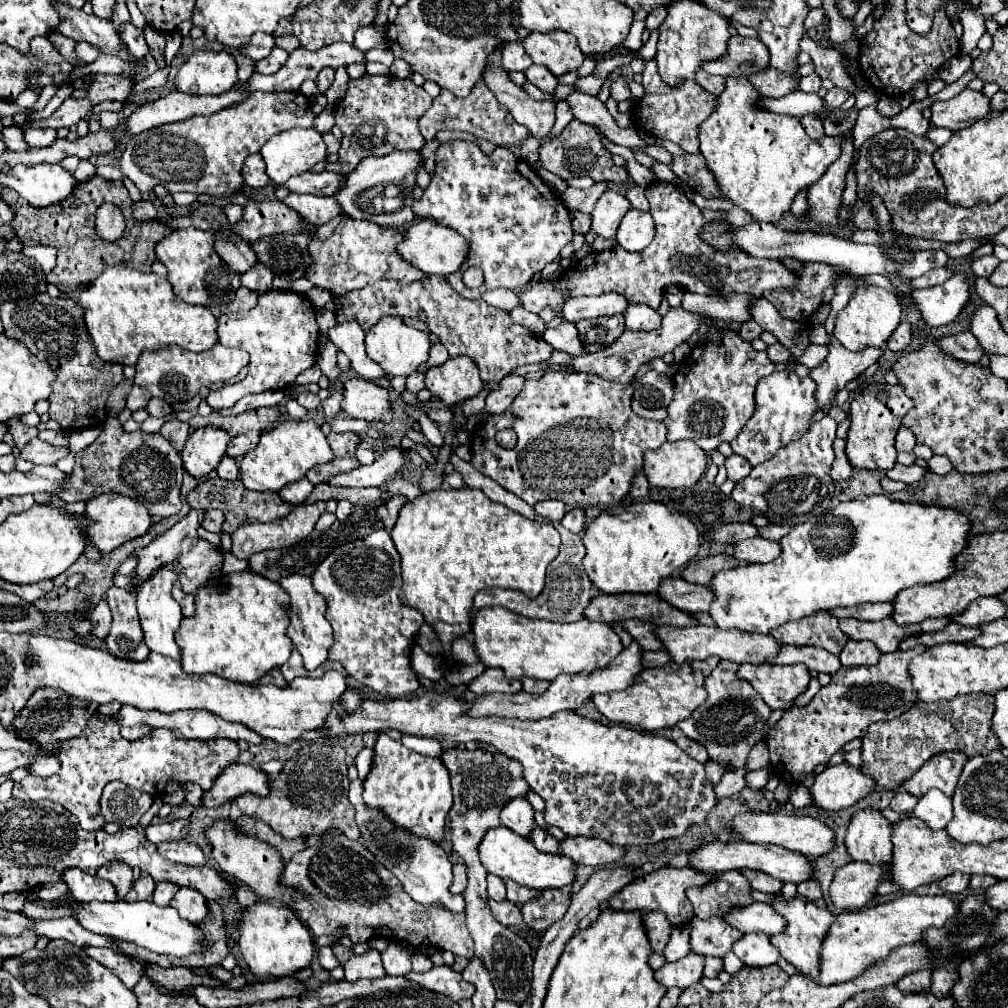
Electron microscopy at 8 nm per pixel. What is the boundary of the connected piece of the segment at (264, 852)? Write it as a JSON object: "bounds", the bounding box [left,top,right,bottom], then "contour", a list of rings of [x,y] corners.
{"bounds":[206,823,292,905],"contour":[[[216,823],[210,829],[206,829],[206,835],[212,843],[212,855],[218,861],[220,869],[226,871],[230,877],[244,881],[258,897],[270,899],[270,901],[280,901],[284,905],[290,903],[292,899],[292,889],[286,889],[284,885],[278,883],[280,869],[284,869],[284,861],[276,849],[272,849],[268,843],[258,841],[254,837],[244,837],[236,831],[234,823]]]}

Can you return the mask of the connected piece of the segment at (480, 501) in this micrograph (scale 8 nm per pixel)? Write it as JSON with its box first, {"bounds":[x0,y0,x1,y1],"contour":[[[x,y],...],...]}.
{"bounds":[392,487,560,665],"contour":[[[470,487],[436,489],[404,503],[392,541],[402,557],[402,601],[418,609],[438,633],[448,665],[454,665],[448,655],[452,641],[470,631],[474,595],[486,587],[502,587],[538,597],[546,567],[560,553],[560,533],[552,523],[526,519]]]}

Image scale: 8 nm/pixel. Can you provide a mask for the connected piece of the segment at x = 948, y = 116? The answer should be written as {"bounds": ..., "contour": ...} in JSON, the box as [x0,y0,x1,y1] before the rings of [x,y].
{"bounds":[932,87,990,131],"contour":[[[966,87],[956,97],[948,101],[936,101],[932,105],[932,125],[956,131],[956,125],[970,127],[990,113],[990,97],[986,97],[982,91]]]}

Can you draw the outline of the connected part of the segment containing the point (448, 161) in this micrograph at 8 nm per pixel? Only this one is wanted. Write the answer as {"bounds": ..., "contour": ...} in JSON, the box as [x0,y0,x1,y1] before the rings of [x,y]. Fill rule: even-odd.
{"bounds":[414,141,572,299],"contour":[[[466,141],[442,143],[436,151],[436,173],[432,175],[432,183],[424,191],[422,199],[414,201],[414,213],[418,217],[430,217],[440,225],[456,229],[460,235],[468,239],[470,243],[468,259],[456,273],[446,277],[448,283],[468,299],[480,299],[484,291],[496,287],[520,291],[536,271],[542,271],[548,263],[552,263],[560,255],[562,247],[572,241],[570,211],[566,209],[562,197],[556,191],[552,191],[526,161],[522,161],[520,175],[520,161],[522,159],[516,159],[514,153],[504,147],[496,147],[492,155],[484,155],[476,143]],[[472,265],[478,265],[484,271],[484,285],[478,289],[468,289],[462,283],[462,273]]]}

